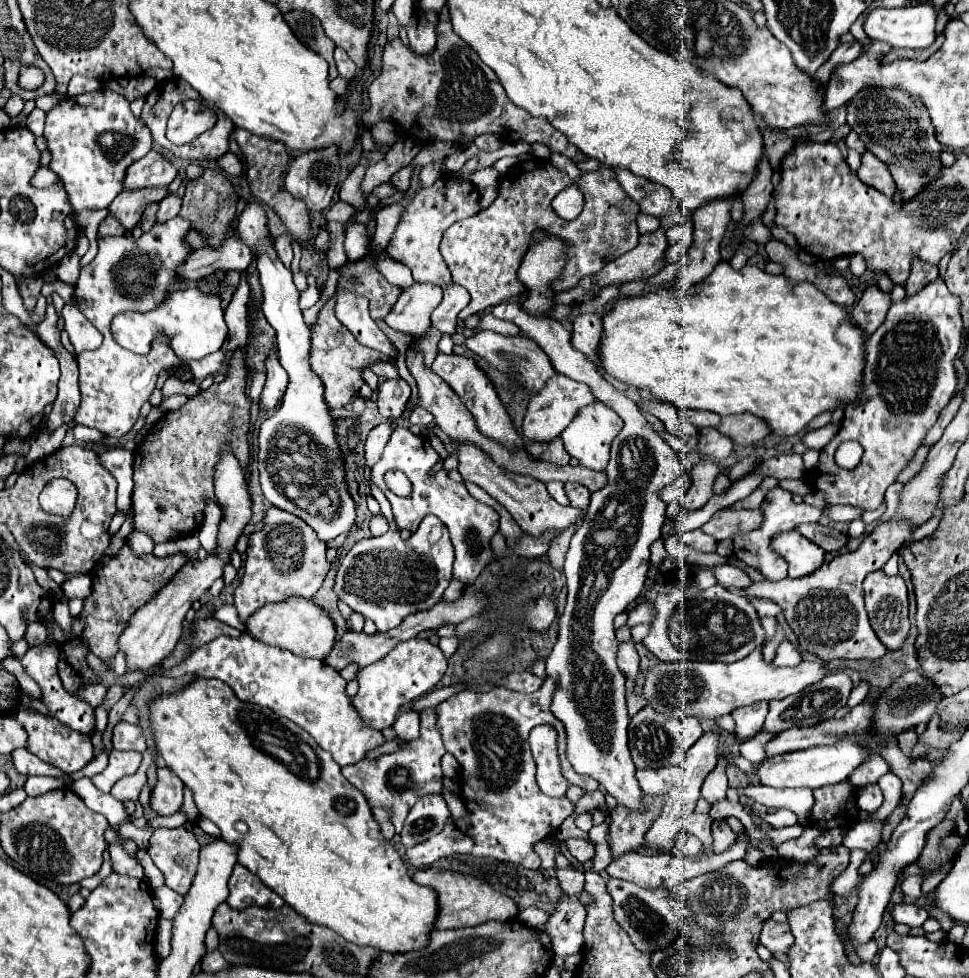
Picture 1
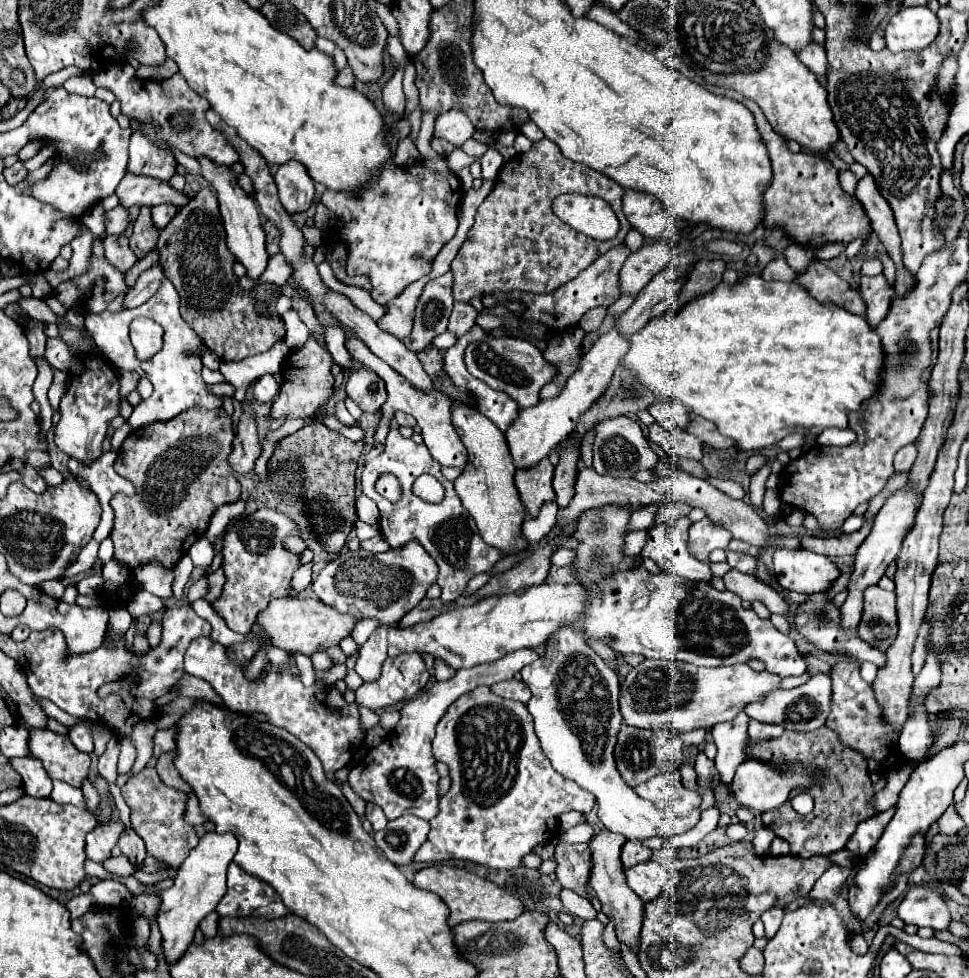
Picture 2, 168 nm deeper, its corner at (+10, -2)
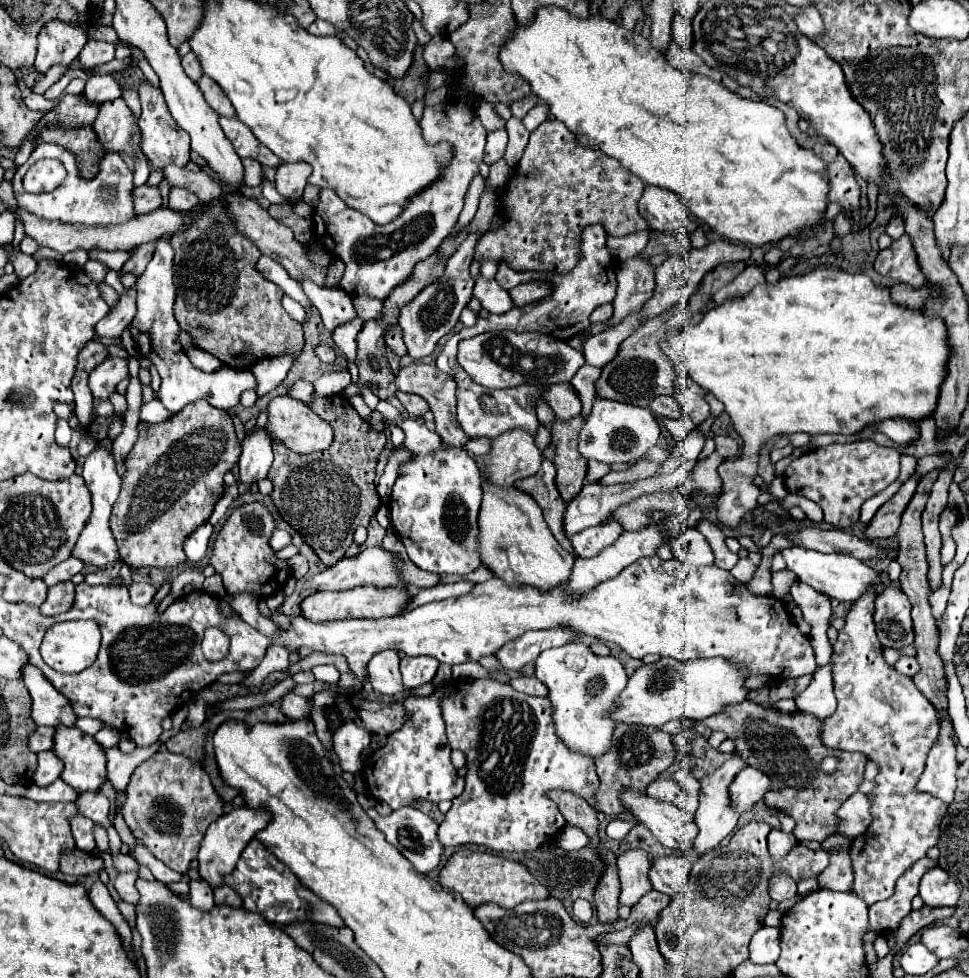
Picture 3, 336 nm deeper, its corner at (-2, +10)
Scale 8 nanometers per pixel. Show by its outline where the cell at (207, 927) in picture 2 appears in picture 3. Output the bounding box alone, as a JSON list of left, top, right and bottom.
[213,884,243,906]

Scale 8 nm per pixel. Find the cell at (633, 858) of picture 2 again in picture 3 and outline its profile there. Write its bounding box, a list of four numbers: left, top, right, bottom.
[617,850,653,908]

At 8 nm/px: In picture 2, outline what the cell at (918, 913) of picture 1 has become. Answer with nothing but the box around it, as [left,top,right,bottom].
[897,884,951,930]

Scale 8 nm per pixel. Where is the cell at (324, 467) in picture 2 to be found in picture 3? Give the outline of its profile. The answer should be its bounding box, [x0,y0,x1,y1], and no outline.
[267,394,385,566]

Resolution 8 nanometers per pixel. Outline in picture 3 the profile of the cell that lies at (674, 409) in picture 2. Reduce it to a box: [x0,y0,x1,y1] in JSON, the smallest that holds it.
[649,396,681,418]

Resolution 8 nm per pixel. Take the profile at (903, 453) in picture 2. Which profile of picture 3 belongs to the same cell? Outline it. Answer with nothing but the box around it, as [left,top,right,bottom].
[899,456,917,482]

